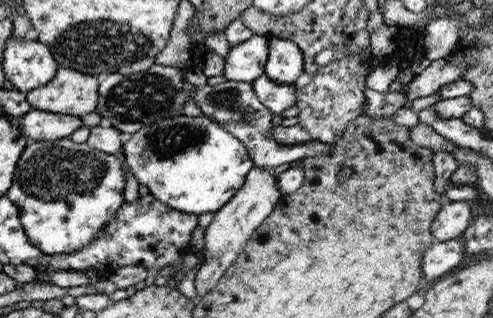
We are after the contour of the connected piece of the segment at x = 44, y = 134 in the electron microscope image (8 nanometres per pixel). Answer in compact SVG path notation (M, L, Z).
M34 109L15 119L15 121L17 120L20 123L21 133L27 137L28 141L67 139L83 126L83 120L79 116Z

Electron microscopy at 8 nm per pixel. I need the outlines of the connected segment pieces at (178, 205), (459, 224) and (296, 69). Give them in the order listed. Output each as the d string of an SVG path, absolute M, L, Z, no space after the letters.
M176 115L149 124L124 141L123 152L137 182L179 212L219 212L239 192L254 163L248 147L216 119Z
M468 202L444 203L443 208L430 224L432 235L438 239L438 242L457 239L472 224L472 218L472 208Z
M268 35L268 58L266 60L265 74L278 85L295 85L298 77L304 73L303 52L292 41L280 40Z

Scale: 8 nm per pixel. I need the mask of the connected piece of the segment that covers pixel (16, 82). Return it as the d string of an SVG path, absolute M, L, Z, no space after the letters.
M10 36L2 62L5 78L22 93L48 85L60 68L51 48L32 36L22 39Z

